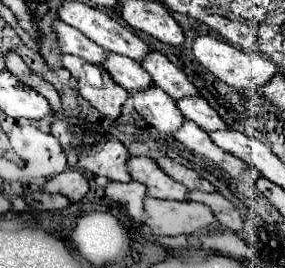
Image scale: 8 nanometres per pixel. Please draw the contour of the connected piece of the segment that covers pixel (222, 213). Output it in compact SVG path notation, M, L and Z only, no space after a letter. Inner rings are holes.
M191 191L189 193L189 199L191 201L197 201L197 203L205 203L207 207L211 207L213 215L217 217L217 221L225 227L225 229L231 229L235 233L239 233L245 225L245 219L241 215L241 211L229 201L225 199L221 193L203 193L203 191Z

